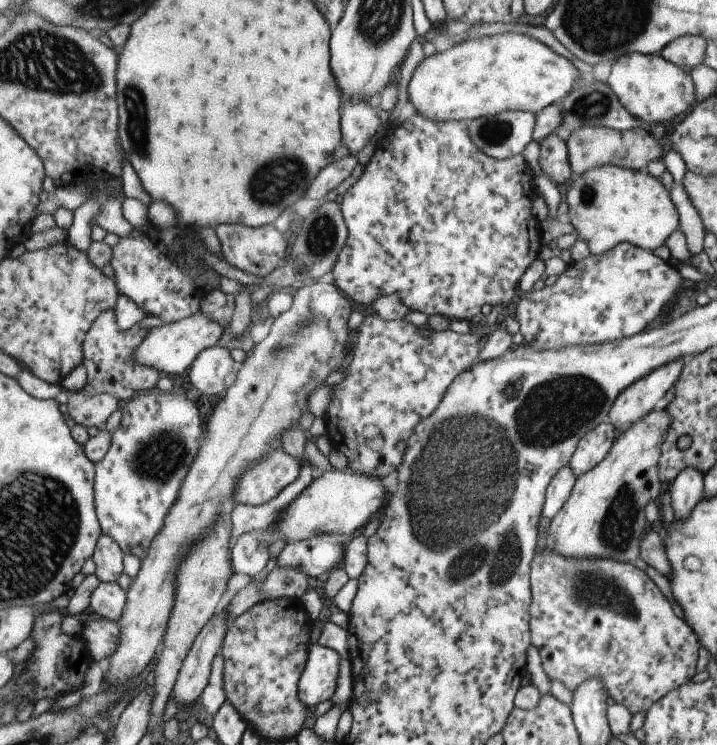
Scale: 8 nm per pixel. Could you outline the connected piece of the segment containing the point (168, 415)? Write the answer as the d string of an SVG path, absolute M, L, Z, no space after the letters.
M163 391L161 394L145 394L130 398L121 405L121 418L117 430L110 436L105 456L93 464L93 502L100 534L110 536L122 554L144 557L155 536L163 528L163 518L177 500L179 486L189 470L203 439L199 412L185 394Z

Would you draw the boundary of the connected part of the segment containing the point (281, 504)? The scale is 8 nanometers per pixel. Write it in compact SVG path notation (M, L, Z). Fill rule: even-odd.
M302 460L299 474L291 484L282 488L277 496L257 506L237 503L235 507L230 508L229 549L241 534L251 530L259 530L266 535L266 529L274 523L279 511L289 505L313 480L310 473L308 460Z

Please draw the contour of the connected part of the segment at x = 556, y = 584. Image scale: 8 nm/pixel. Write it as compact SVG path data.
M546 548L531 558L529 586L530 644L535 646L549 682L557 680L573 692L587 678L599 678L607 696L633 715L639 711L647 712L651 704L670 690L688 683L695 674L698 650L695 634L675 616L651 578L633 564L609 558L575 560Z

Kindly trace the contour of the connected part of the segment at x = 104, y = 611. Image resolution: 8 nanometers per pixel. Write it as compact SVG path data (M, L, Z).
M100 582L89 596L89 613L117 622L125 606L125 593L116 582Z

